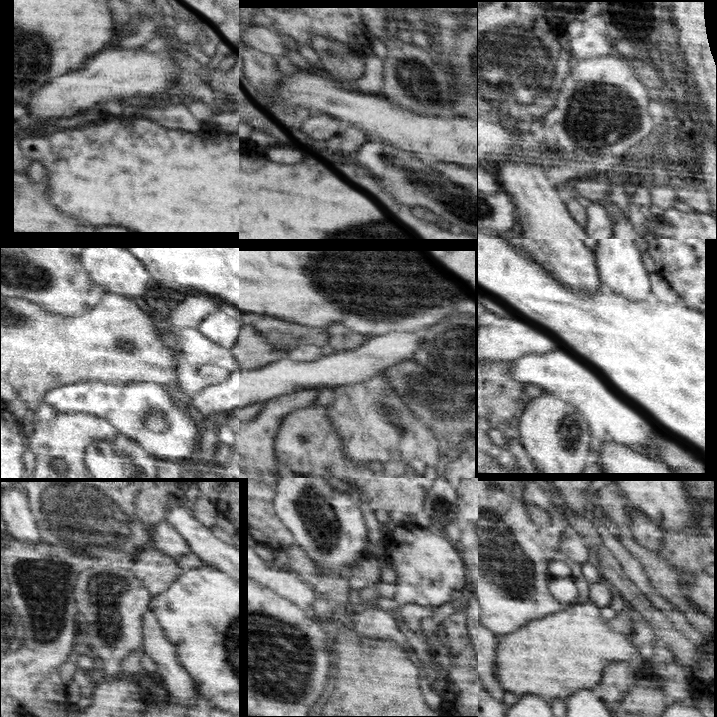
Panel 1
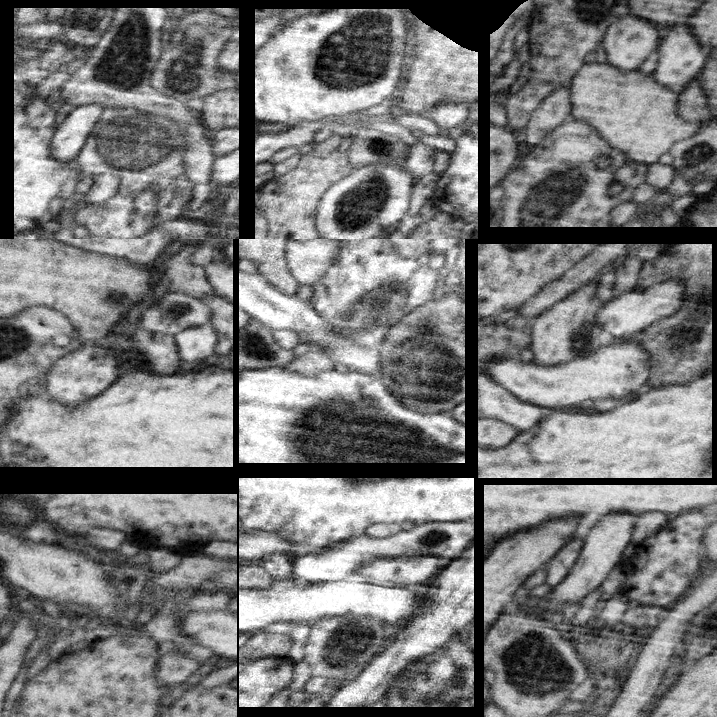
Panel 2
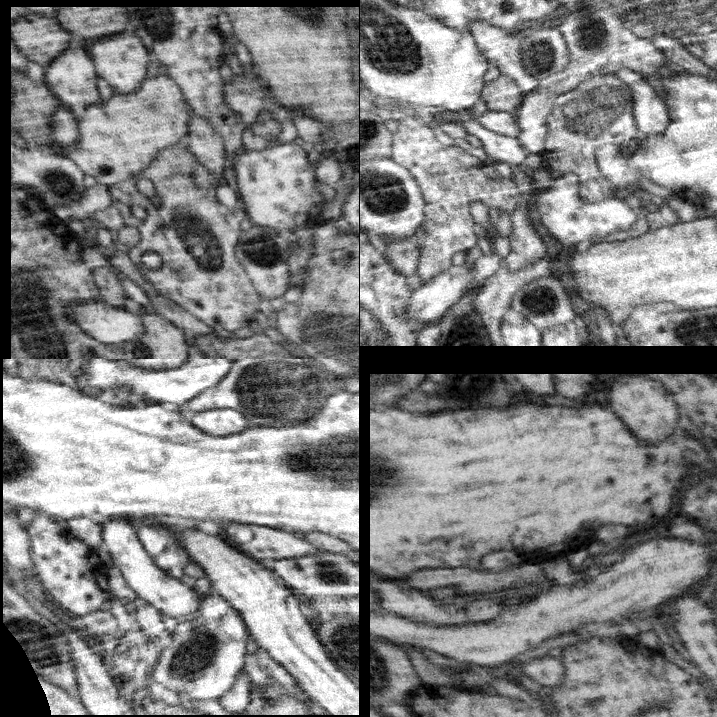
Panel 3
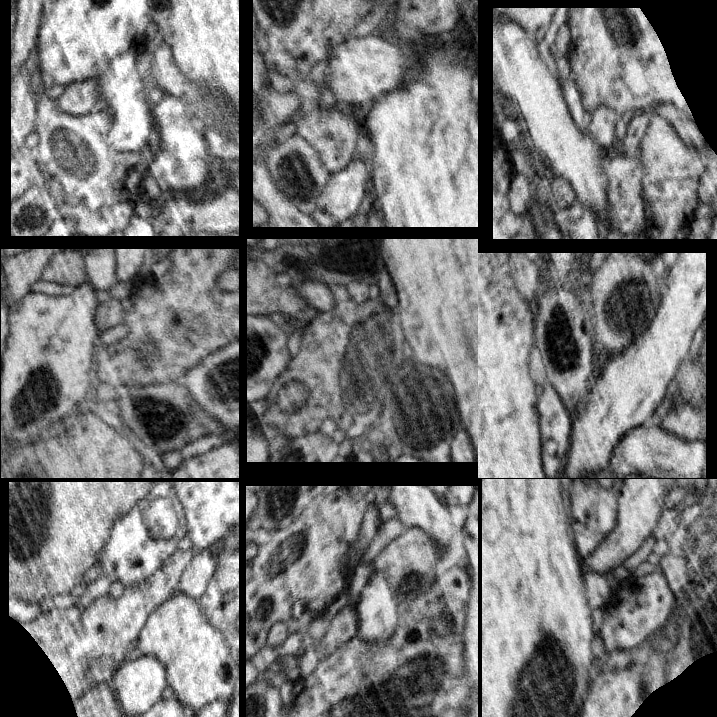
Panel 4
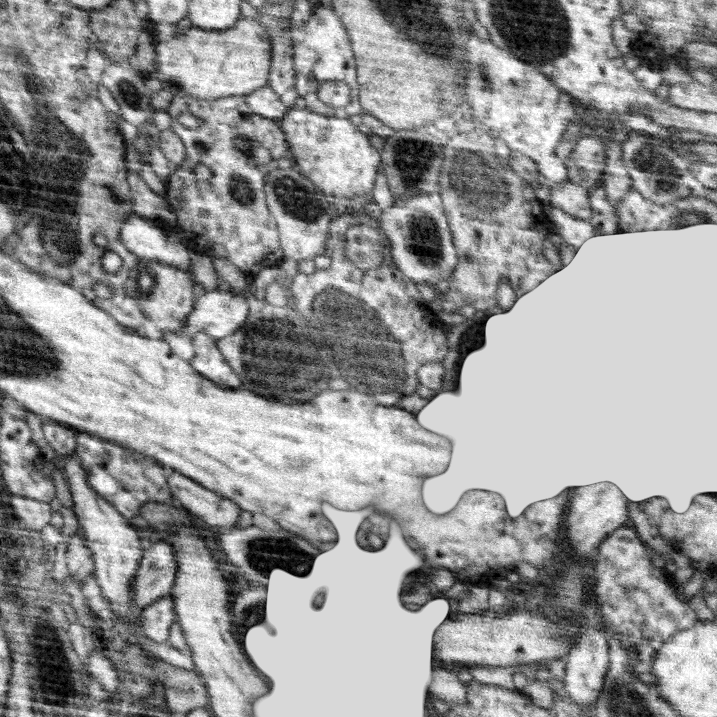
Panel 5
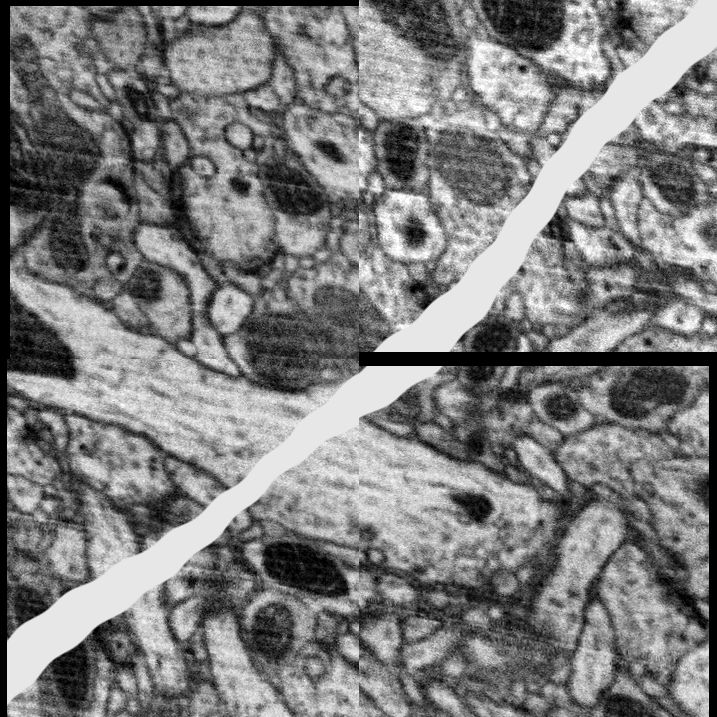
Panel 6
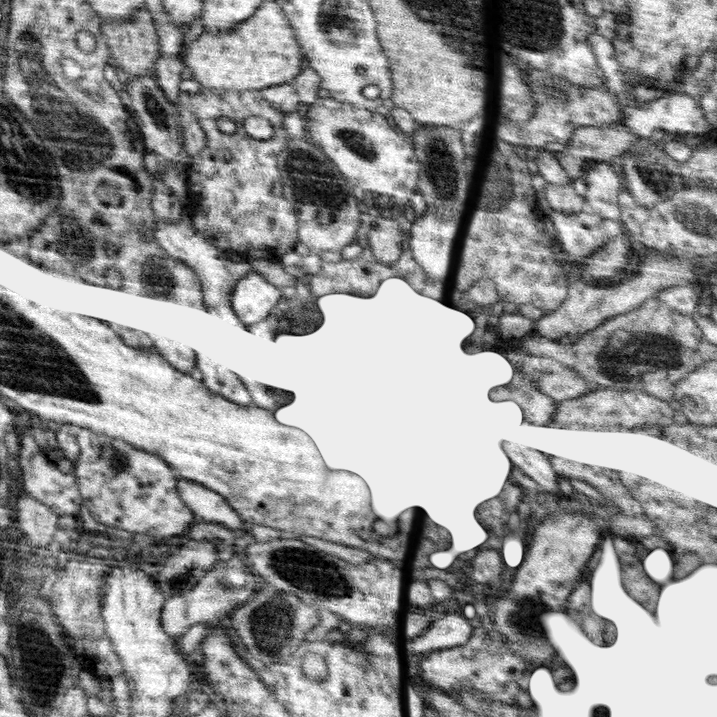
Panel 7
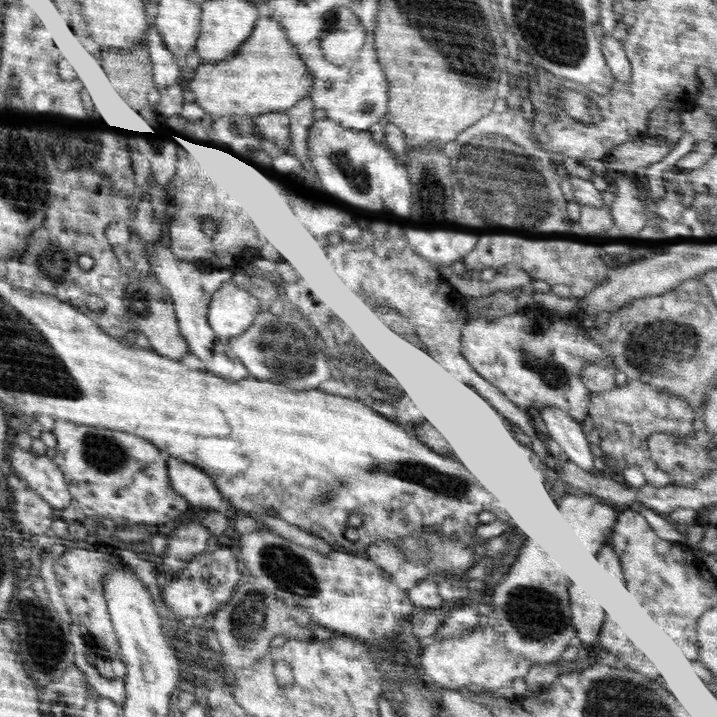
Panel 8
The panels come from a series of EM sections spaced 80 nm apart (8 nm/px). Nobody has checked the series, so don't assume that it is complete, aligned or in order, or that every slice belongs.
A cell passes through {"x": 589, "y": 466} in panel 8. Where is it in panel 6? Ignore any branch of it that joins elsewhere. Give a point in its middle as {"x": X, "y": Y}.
{"x": 536, "y": 459}

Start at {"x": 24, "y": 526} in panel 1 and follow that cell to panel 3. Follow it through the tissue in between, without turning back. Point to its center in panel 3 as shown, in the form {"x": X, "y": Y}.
{"x": 650, "y": 115}

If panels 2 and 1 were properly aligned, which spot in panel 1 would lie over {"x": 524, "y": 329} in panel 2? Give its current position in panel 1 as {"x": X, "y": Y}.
{"x": 511, "y": 421}

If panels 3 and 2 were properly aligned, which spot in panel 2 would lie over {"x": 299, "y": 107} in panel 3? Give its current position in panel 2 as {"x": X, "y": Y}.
{"x": 454, "y": 108}

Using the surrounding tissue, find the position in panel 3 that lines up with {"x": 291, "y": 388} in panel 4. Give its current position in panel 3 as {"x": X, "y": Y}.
{"x": 352, "y": 260}

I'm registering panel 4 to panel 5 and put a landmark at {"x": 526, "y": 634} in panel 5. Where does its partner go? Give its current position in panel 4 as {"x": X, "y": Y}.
{"x": 523, "y": 85}

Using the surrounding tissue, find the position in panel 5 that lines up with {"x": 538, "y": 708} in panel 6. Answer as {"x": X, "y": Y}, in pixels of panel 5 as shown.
{"x": 539, "y": 693}

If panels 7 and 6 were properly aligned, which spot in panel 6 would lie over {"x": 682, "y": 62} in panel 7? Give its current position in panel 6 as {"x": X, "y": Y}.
{"x": 704, "y": 77}

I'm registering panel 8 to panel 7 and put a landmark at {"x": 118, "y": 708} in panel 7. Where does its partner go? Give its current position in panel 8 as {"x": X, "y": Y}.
{"x": 117, "y": 690}

